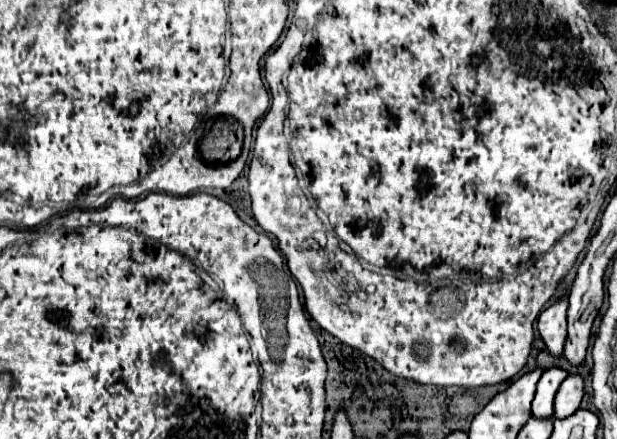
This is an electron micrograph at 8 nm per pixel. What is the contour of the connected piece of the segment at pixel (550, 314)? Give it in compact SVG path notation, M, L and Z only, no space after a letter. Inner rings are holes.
M568 294L560 296L552 306L548 306L538 318L538 330L550 354L560 356L566 340L566 310L568 310Z

